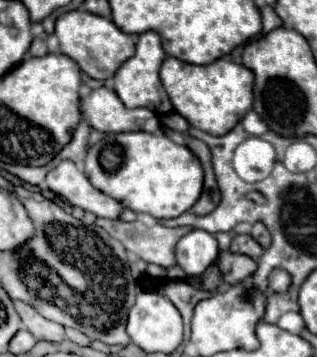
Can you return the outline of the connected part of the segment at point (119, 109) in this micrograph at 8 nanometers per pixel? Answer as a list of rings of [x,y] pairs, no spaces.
[[[102,86],[82,100],[82,114],[100,132],[158,132],[162,128],[156,112],[148,108],[126,108],[114,90]]]

